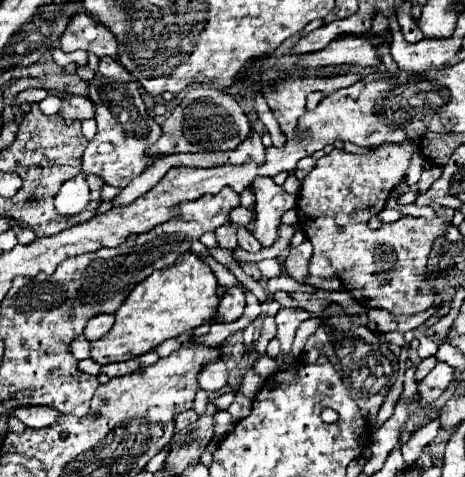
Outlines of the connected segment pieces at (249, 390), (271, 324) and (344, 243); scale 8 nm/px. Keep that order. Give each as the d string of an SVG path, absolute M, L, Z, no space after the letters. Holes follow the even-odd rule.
M249 369L249 371L243 375L243 379L241 379L239 391L241 391L247 399L253 399L259 389L261 389L261 379L255 375L253 369Z
M265 319L263 333L261 333L259 343L257 343L257 353L263 353L265 347L267 347L267 343L269 343L269 339L273 339L273 337L275 337L275 321L273 319Z
M409 141L379 145L379 149L369 149L363 155L333 149L303 179L297 205L299 225L313 246L309 275L321 278L339 275L343 287L363 307L387 309L393 315L417 315L433 307L435 297L425 281L425 265L435 237L445 231L445 221L439 217L425 221L405 215L375 231L361 221L369 221L385 207L391 189L407 173L413 153L415 147ZM357 218L361 221L356 221Z

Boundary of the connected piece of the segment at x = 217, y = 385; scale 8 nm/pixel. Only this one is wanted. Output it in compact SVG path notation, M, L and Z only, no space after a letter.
M213 361L213 365L205 365L203 371L199 371L199 387L205 391L217 391L229 381L229 371L225 367L225 361Z

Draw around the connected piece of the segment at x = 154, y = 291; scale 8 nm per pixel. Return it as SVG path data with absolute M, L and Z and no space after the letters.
M183 253L171 267L151 273L125 299L115 313L115 325L107 335L91 341L91 359L97 363L115 363L139 357L165 339L179 337L207 321L215 321L219 307L217 279L209 265L195 253Z

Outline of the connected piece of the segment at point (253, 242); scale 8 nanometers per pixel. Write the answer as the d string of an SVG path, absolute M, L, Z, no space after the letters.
M237 231L237 243L239 243L239 247L241 247L241 249L251 251L251 253L255 253L255 251L259 251L259 249L261 249L259 241L257 241L251 233L247 233L247 231Z

